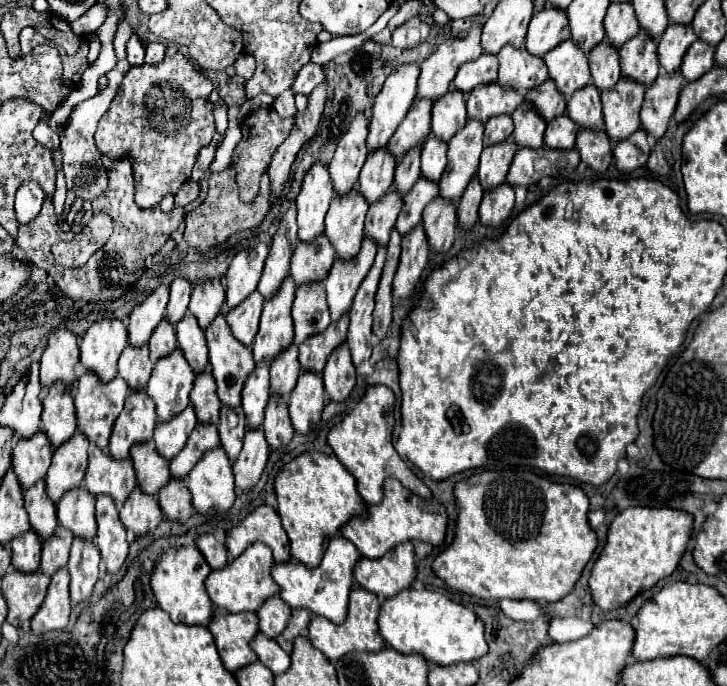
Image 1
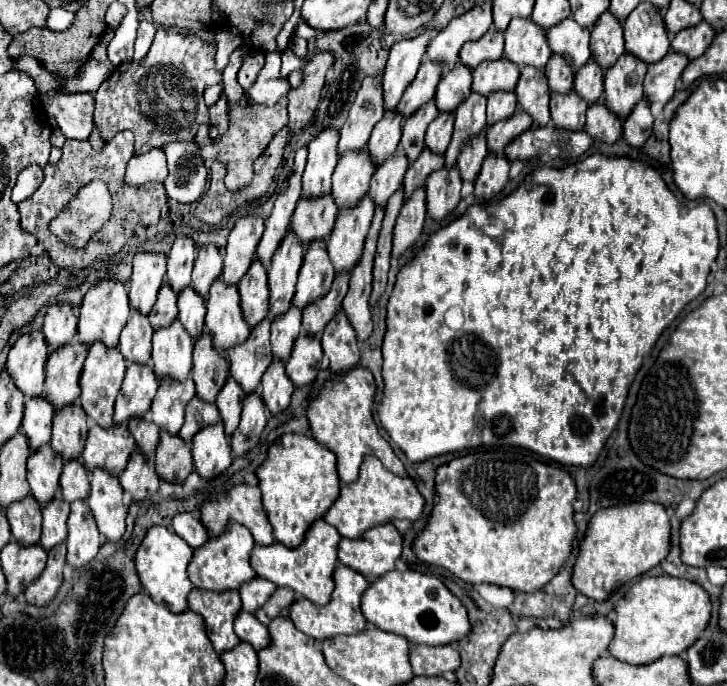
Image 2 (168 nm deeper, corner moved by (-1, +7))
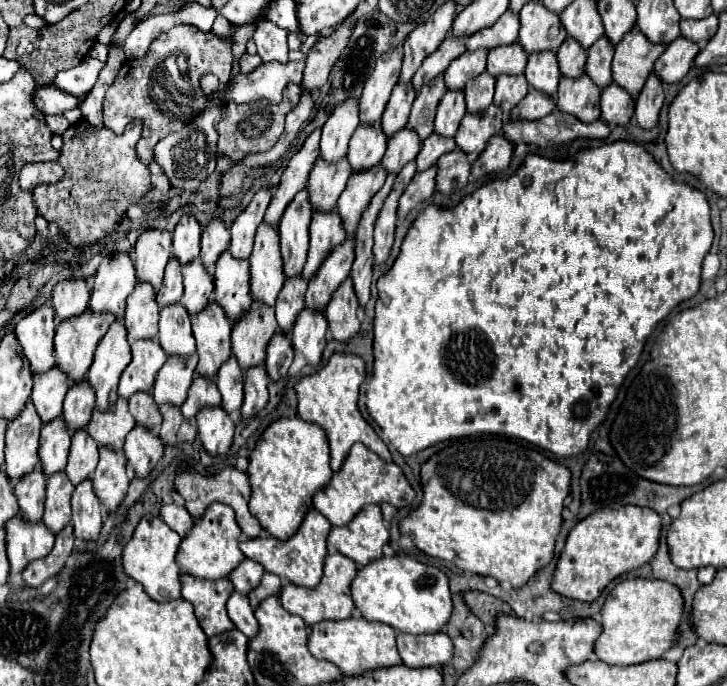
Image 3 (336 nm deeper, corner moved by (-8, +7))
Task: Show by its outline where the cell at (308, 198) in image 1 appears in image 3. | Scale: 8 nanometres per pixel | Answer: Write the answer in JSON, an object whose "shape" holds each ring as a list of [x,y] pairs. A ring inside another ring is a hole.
{"shape":[[[345,100],[327,118],[321,134],[321,156],[327,162],[345,158],[347,144],[355,128],[359,126],[359,104],[357,100]]]}

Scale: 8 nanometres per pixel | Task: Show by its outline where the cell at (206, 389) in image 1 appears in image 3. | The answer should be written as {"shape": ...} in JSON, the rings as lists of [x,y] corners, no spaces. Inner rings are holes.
{"shape":[[[211,302],[205,310],[191,316],[191,324],[199,354],[197,374],[215,378],[221,364],[231,356],[231,322],[223,316],[223,308]]]}

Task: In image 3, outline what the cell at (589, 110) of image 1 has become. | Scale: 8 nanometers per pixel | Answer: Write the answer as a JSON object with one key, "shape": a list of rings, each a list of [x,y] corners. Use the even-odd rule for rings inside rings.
{"shape":[[[601,36],[589,50],[587,50],[587,66],[585,72],[587,76],[591,76],[591,80],[595,80],[595,84],[599,88],[605,88],[613,82],[611,76],[611,60],[613,60],[613,44]]]}

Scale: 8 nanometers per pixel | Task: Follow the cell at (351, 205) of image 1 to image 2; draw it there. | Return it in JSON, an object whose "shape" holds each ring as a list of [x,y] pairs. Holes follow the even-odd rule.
{"shape":[[[346,152],[332,174],[332,198],[338,210],[354,208],[368,194],[374,164],[368,152]]]}

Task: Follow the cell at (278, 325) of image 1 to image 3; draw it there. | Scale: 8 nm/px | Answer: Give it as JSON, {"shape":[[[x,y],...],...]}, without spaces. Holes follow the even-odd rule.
{"shape":[[[307,188],[297,192],[291,204],[285,208],[279,222],[281,234],[281,254],[285,276],[297,276],[303,270],[309,248],[309,222],[311,222],[311,204],[307,204]]]}

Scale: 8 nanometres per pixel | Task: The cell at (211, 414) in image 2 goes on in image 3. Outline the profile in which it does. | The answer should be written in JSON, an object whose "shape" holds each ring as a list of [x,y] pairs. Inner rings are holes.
{"shape":[[[195,376],[191,392],[187,394],[187,400],[181,406],[181,412],[187,420],[193,420],[201,408],[219,404],[221,404],[221,394],[217,390],[217,384],[213,380],[203,380],[203,376]]]}

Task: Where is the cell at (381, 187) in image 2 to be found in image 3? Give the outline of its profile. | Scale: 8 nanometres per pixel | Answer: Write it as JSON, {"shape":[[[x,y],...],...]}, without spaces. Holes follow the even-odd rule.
{"shape":[[[407,126],[389,138],[387,152],[385,152],[381,164],[385,166],[387,172],[397,174],[409,160],[415,160],[415,156],[419,154],[419,148],[421,148],[421,140],[419,140],[417,132]]]}

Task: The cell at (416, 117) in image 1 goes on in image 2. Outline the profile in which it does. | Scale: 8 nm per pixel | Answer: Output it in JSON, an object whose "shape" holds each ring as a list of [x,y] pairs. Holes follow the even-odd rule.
{"shape":[[[424,60],[416,78],[412,80],[408,90],[404,92],[396,112],[406,120],[406,116],[412,116],[420,106],[434,100],[440,76],[442,76],[442,66],[434,64],[430,60]]]}

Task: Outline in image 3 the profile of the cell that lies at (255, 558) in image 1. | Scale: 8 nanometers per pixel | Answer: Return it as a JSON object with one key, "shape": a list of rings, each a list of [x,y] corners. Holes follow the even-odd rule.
{"shape":[[[219,502],[209,504],[207,512],[195,520],[191,532],[187,532],[187,536],[179,544],[179,552],[177,552],[179,570],[209,580],[227,578],[231,568],[237,568],[245,558],[243,552],[239,550],[239,540],[241,540],[241,530],[237,526],[235,512],[231,512],[231,508]]]}

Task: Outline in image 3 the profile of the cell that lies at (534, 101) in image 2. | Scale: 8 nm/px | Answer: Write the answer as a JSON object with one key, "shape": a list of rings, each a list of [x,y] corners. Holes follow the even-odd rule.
{"shape":[[[555,52],[531,54],[523,74],[525,74],[531,88],[541,90],[549,96],[555,96],[557,84],[559,84],[559,78],[561,78],[561,70],[559,70],[559,64],[557,64],[557,54]]]}

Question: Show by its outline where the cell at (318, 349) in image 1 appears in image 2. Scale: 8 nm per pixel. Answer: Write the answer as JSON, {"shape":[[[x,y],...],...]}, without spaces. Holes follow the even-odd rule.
{"shape":[[[338,274],[332,282],[332,288],[324,300],[316,300],[302,312],[302,332],[306,336],[320,336],[328,320],[336,316],[342,308],[342,300],[348,292],[348,274]]]}

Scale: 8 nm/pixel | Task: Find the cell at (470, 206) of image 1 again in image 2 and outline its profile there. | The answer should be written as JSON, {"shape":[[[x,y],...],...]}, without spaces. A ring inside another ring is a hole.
{"shape":[[[482,132],[476,140],[472,140],[468,146],[464,146],[462,152],[460,152],[458,170],[460,170],[460,176],[462,176],[464,182],[472,182],[472,184],[476,182],[476,176],[480,174],[482,162],[484,162],[484,158],[488,156],[484,134],[486,134],[486,132]]]}

